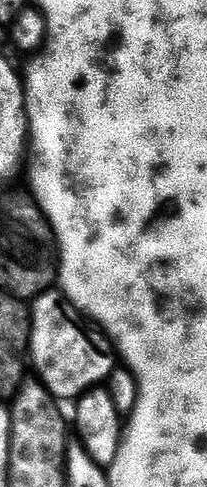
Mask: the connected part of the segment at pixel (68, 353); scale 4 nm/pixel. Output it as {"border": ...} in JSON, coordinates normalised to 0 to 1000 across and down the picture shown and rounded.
{"border":[[[280,595],[179,608],[155,620],[135,739],[159,762],[164,756],[184,762],[179,778],[198,791],[285,825],[372,823],[440,797],[507,791],[560,758],[551,708],[507,682],[440,669]]]}

